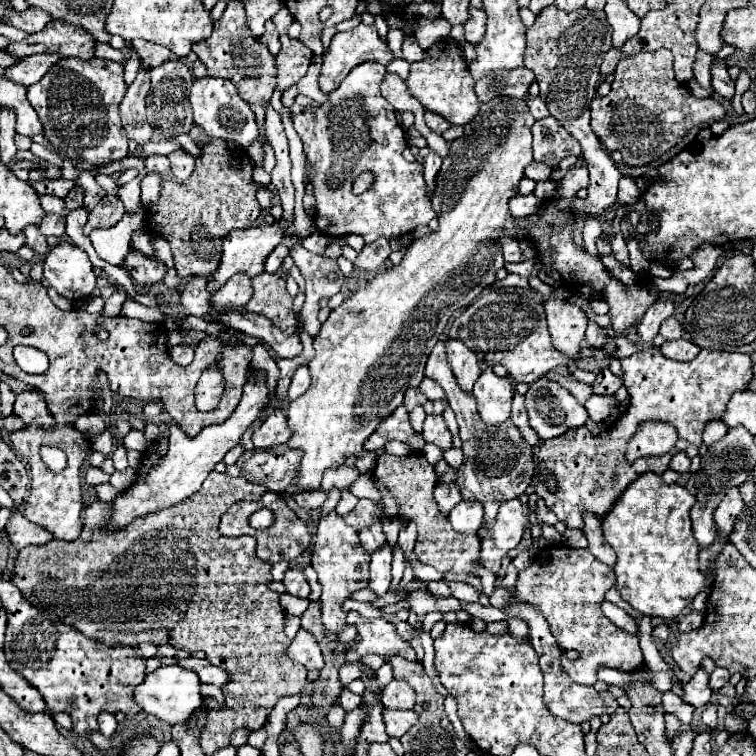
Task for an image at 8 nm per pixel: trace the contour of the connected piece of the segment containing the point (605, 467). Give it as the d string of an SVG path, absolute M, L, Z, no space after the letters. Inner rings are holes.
M642 349L626 359L622 359L622 379L624 385L630 393L630 405L628 409L608 427L604 429L600 435L592 435L586 427L580 427L578 431L568 431L566 435L554 437L554 439L546 439L540 441L534 447L534 461L536 461L536 469L534 469L534 479L538 479L536 483L536 493L544 499L544 503L556 513L556 517L560 521L564 521L570 529L580 529L582 527L582 511L590 511L596 517L606 515L606 511L610 511L610 503L614 503L614 499L618 495L622 495L622 491L642 473L652 471L662 475L668 469L670 459L678 453L678 451L686 451L688 447L700 447L702 445L702 433L706 429L706 425L710 421L722 421L722 415L726 413L726 403L730 401L730 397L736 391L746 389L746 383L750 381L752 375L752 361L748 355L744 353L732 353L732 351L708 351L702 349L696 359L692 361L672 361L666 359L658 349ZM644 421L662 421L662 423L670 423L676 427L678 431L678 443L674 445L672 451L664 453L664 455L646 455L640 457L636 461L628 461L626 459L626 447L628 441L634 437L634 433L638 431L638 427ZM552 473L552 477L556 479L556 491L548 491L548 475Z

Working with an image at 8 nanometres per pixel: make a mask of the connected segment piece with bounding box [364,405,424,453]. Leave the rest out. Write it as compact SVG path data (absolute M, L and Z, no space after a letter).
M400 405L390 417L386 417L378 425L378 429L364 443L364 451L382 449L384 443L390 439L398 439L402 443L408 443L412 447L412 451L416 451L416 453L422 453L422 449L424 449L424 439L422 439L422 435L418 437L416 431L412 429L410 417L408 417L408 411L404 405Z

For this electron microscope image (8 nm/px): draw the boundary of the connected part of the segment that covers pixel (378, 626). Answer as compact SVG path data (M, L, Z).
M348 611L346 621L348 625L354 625L360 635L360 641L346 653L346 659L350 663L360 661L368 653L382 655L382 657L390 657L398 653L398 655L404 655L406 659L412 659L412 661L416 659L416 651L402 641L402 637L396 633L396 627L388 623L384 617L366 621L360 613Z

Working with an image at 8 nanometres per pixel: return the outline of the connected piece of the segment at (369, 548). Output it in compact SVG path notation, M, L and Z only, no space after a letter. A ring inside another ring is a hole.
M380 523L360 531L360 545L366 551L366 555L372 555L378 547L384 547L384 543L386 543L386 535L384 535Z

